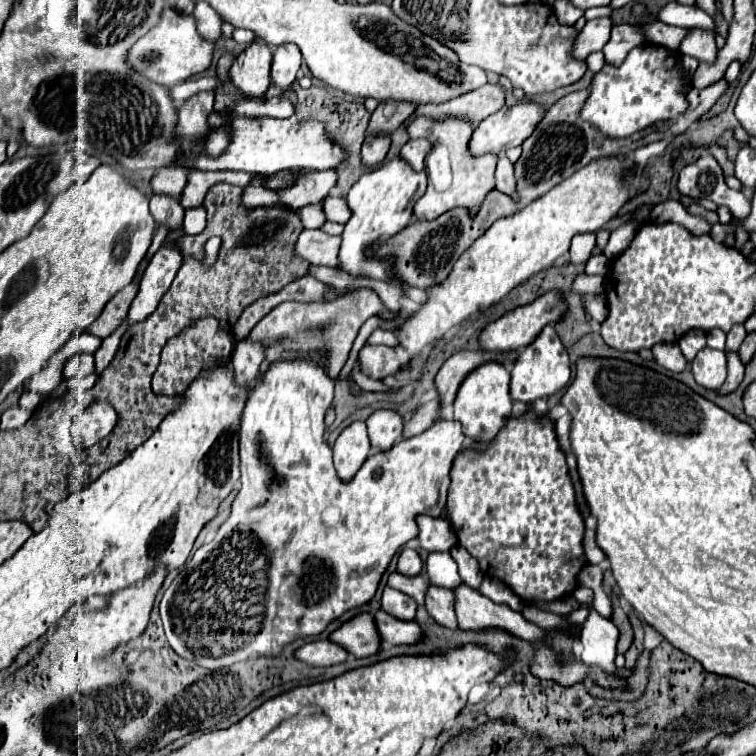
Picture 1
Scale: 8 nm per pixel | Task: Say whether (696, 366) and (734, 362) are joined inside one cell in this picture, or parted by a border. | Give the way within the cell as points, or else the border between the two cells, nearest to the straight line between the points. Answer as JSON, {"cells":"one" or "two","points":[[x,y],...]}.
{"cells":"two","points":[[719,391],[720,388],[724,385],[726,378],[728,377],[726,353]]}

